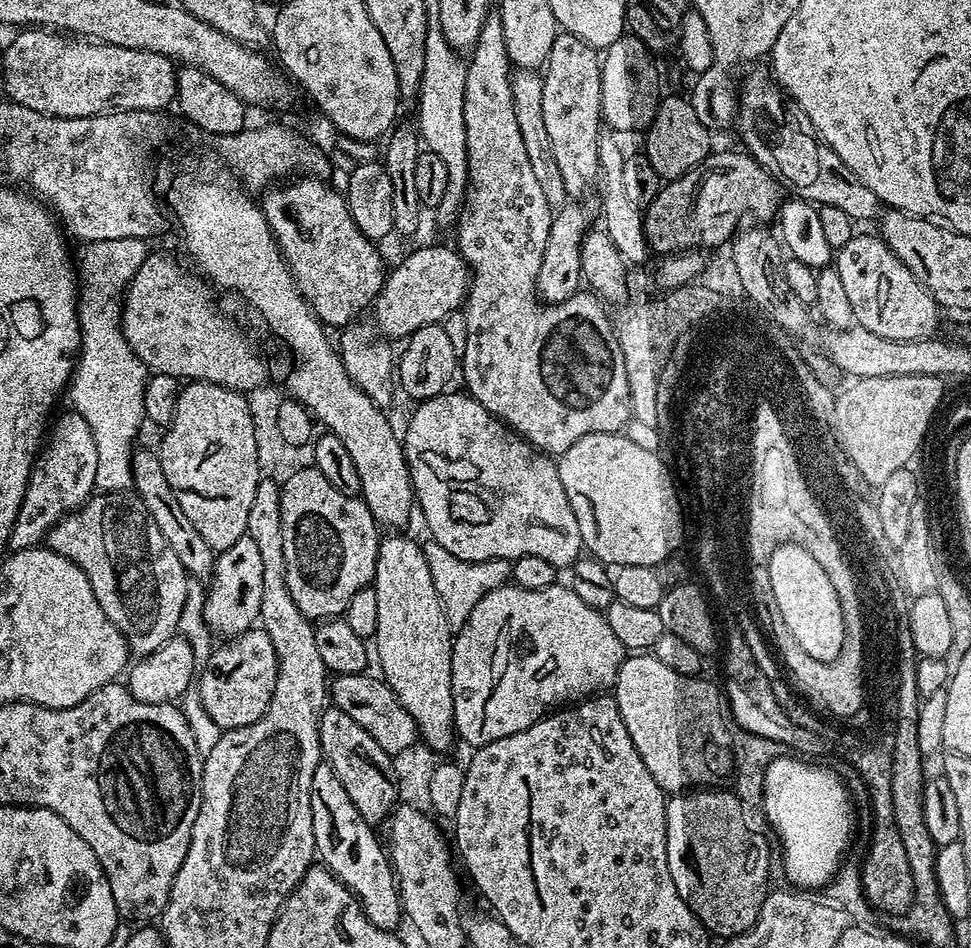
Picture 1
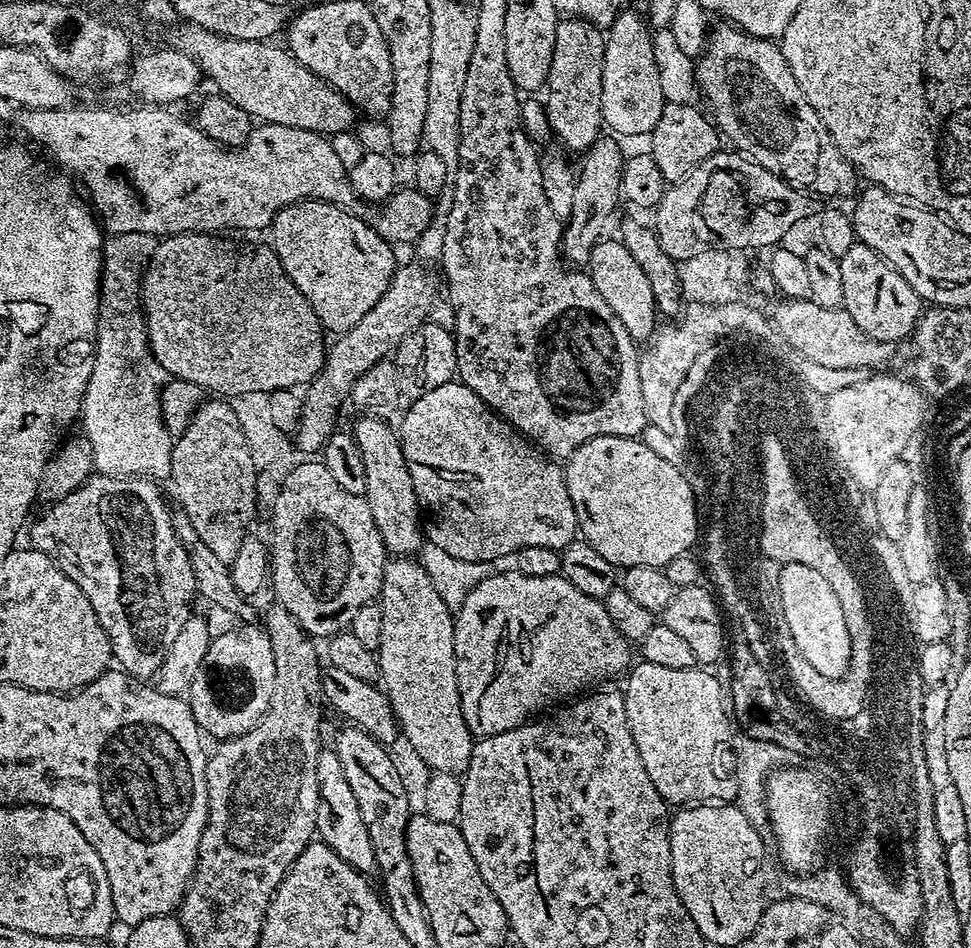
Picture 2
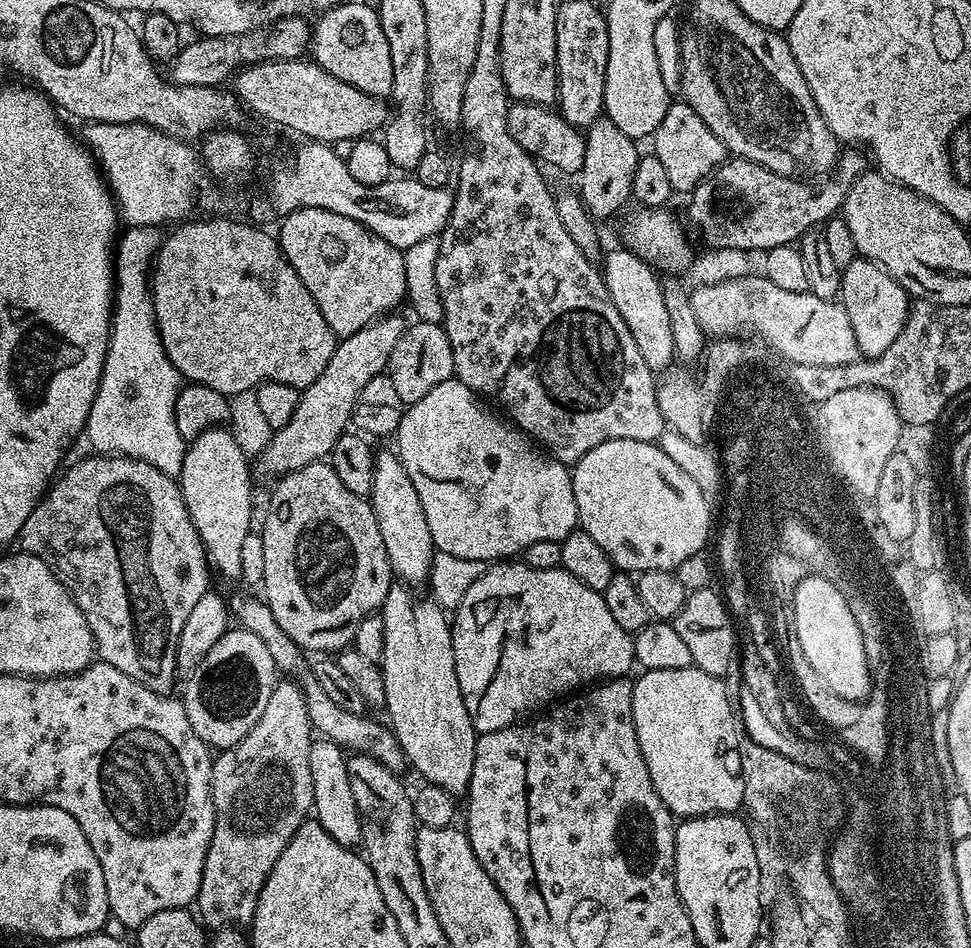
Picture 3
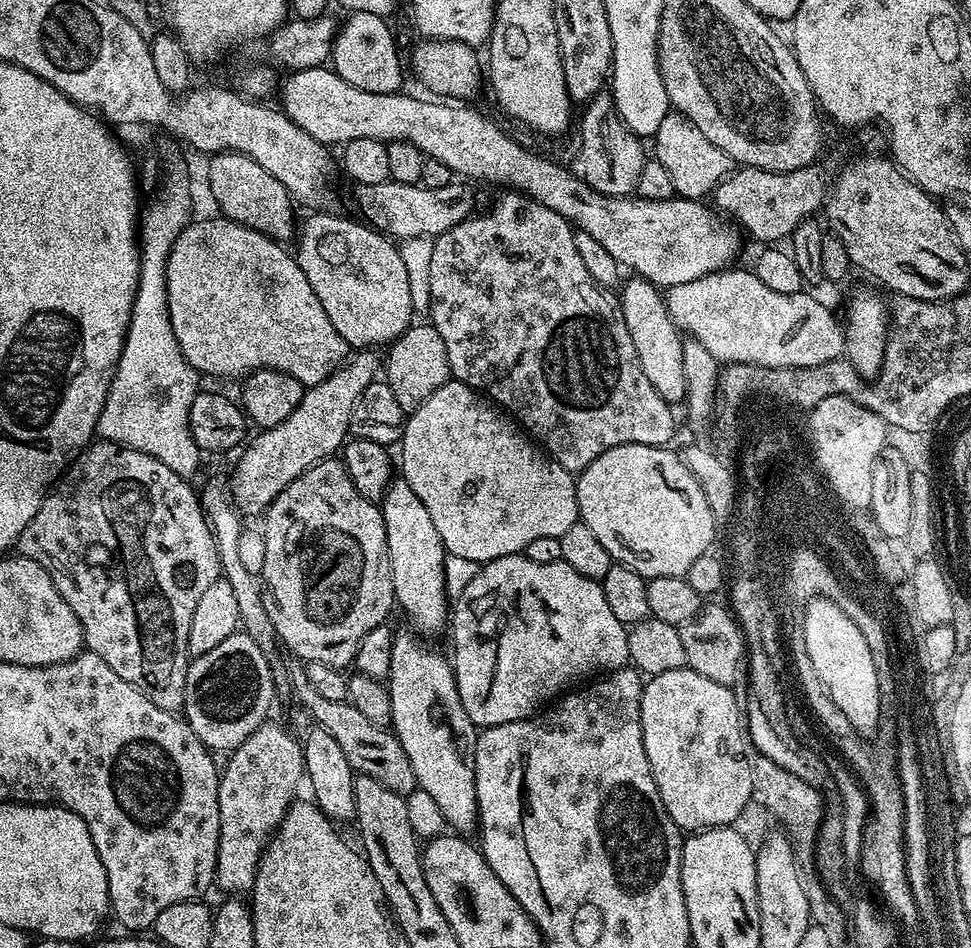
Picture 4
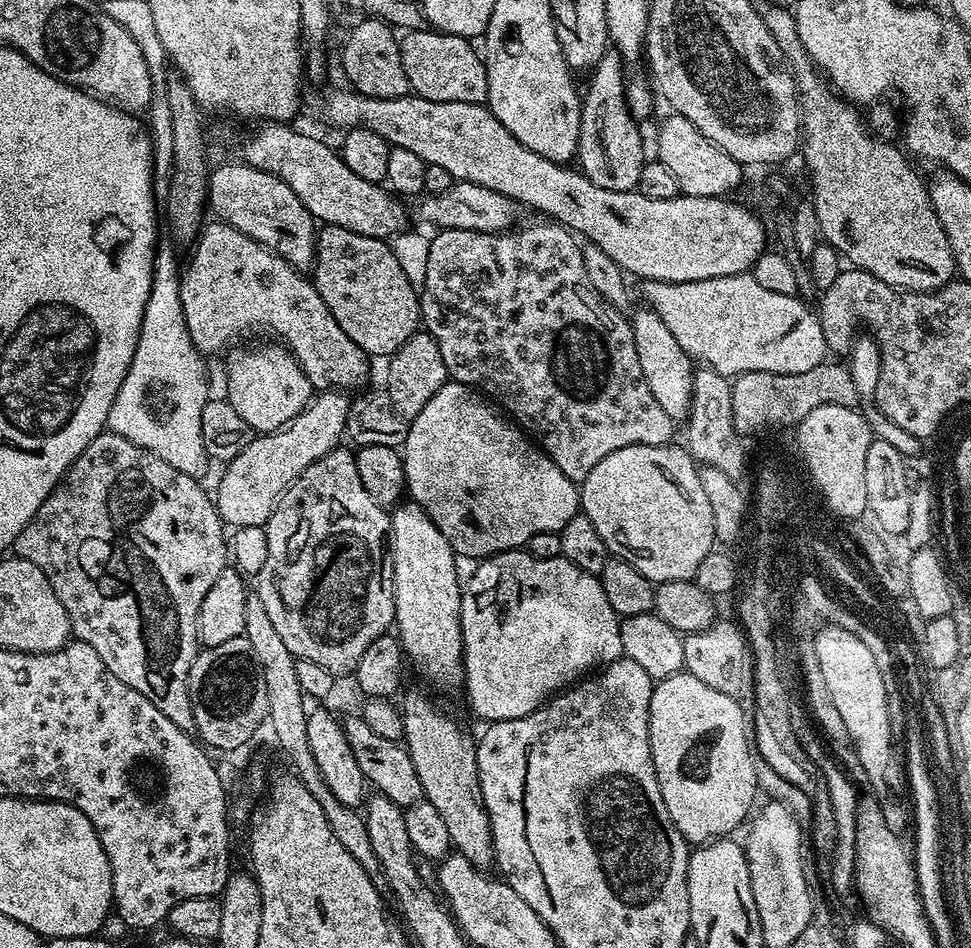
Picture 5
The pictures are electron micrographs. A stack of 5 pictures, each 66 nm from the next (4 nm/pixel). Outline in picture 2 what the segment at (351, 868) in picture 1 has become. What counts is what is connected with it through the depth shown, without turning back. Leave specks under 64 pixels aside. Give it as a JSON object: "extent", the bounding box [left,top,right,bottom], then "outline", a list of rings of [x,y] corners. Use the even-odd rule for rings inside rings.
{"extent":[316,747,377,874],"outline":[[[321,747],[316,763],[316,777],[318,778],[318,794],[320,805],[316,815],[316,831],[319,839],[338,858],[342,858],[359,872],[372,874],[377,871],[374,846],[371,845],[370,836],[366,832],[365,823],[362,822],[358,810],[358,802],[350,791],[350,782],[346,782],[346,774],[342,771],[342,762],[338,762],[338,754],[331,747]]]}

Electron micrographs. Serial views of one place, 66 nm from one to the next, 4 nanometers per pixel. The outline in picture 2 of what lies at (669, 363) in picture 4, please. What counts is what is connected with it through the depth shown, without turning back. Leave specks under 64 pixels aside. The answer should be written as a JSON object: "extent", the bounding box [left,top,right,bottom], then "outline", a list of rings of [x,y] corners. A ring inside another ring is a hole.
{"extent":[586,238,658,342],"outline":[[[616,238],[615,240],[599,239],[593,246],[593,252],[590,254],[586,268],[598,294],[602,294],[602,298],[606,298],[610,310],[614,310],[618,322],[622,322],[622,326],[626,326],[632,339],[637,342],[651,341],[658,328],[654,293],[649,279],[646,278],[645,271],[641,266],[638,266],[626,245]]]}

